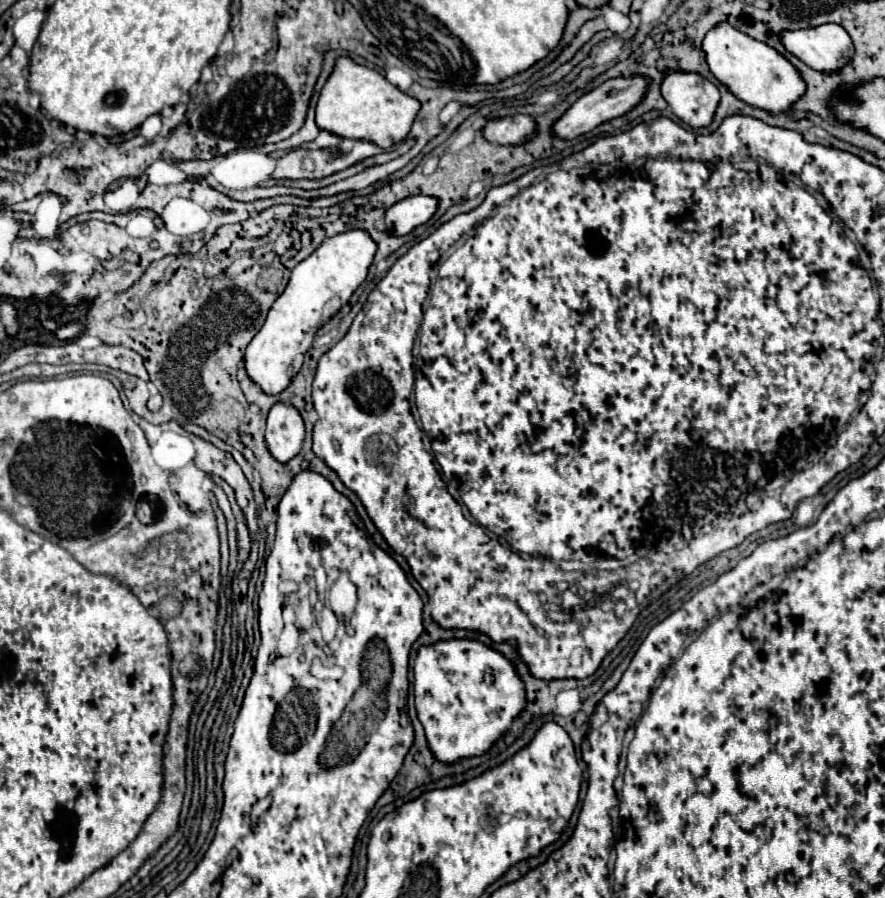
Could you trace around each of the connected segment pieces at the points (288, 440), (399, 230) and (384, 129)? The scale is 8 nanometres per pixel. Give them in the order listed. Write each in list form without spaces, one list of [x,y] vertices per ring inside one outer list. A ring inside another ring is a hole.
[[[276,402],[268,412],[266,444],[278,462],[294,458],[304,442],[304,420],[300,412],[286,402]]]
[[[410,196],[390,206],[384,216],[386,232],[392,236],[406,236],[416,226],[424,224],[436,212],[436,200],[430,196]]]
[[[340,56],[336,58],[334,70],[320,92],[316,104],[316,124],[318,128],[342,138],[370,140],[382,148],[390,148],[408,136],[418,110],[420,102],[392,86],[378,70],[356,64],[348,56]]]

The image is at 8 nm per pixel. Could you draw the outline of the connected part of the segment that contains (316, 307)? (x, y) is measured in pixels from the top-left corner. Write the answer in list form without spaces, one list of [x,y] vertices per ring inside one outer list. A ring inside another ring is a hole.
[[[350,230],[350,232],[344,232],[344,234],[336,234],[332,238],[328,238],[326,242],[322,242],[306,260],[302,260],[294,270],[292,270],[292,276],[290,276],[290,282],[286,284],[284,292],[276,298],[276,302],[272,304],[268,316],[266,316],[266,322],[264,326],[260,328],[260,332],[252,338],[252,342],[248,344],[246,348],[246,356],[244,356],[244,366],[246,366],[246,372],[248,376],[266,392],[266,394],[278,394],[282,392],[290,380],[296,376],[296,372],[300,370],[302,366],[302,360],[304,360],[304,354],[306,350],[312,346],[312,340],[314,340],[314,334],[318,332],[318,328],[322,328],[324,324],[324,318],[322,318],[322,312],[324,312],[324,306],[332,300],[332,298],[338,298],[340,304],[346,304],[352,296],[352,292],[364,282],[366,278],[366,272],[372,264],[372,258],[374,258],[374,252],[376,252],[376,244],[372,242],[372,238],[368,236],[368,232],[364,230]]]

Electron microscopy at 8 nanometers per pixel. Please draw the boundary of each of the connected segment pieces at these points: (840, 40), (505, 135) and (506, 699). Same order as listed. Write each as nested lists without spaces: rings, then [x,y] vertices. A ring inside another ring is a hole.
[[[822,24],[802,30],[780,32],[784,48],[814,70],[832,72],[842,68],[854,54],[852,40],[840,24]]]
[[[514,114],[506,118],[488,120],[482,128],[482,136],[492,144],[522,144],[536,130],[534,118],[524,114]]]
[[[444,640],[422,646],[414,664],[414,698],[428,746],[444,764],[488,752],[526,704],[524,684],[510,662],[476,640]]]

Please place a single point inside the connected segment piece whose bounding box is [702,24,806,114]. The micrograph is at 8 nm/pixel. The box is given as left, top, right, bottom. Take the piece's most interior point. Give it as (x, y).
(751, 70)

